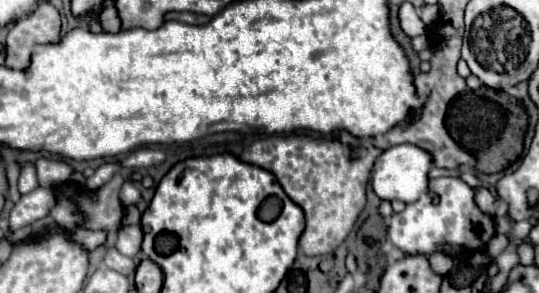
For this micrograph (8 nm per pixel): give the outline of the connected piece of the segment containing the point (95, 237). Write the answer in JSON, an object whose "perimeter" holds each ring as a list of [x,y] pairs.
{"perimeter":[[[78,227],[74,231],[70,231],[70,239],[84,245],[88,251],[94,251],[96,247],[104,245],[108,233],[106,231],[92,231],[92,229],[84,229],[84,227]]]}

